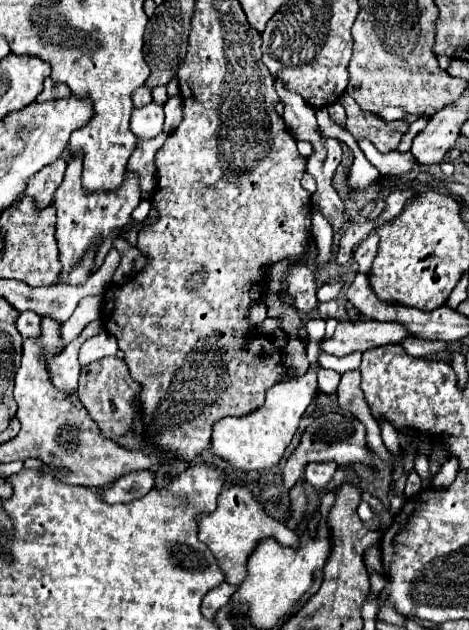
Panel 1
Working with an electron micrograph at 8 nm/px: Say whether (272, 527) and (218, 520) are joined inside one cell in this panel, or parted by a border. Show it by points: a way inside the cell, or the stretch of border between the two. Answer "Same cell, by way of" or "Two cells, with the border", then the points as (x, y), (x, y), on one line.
Same cell, by way of (245, 523)

